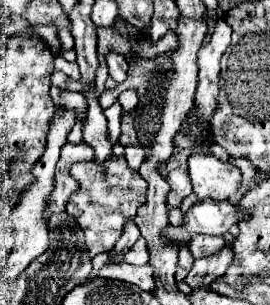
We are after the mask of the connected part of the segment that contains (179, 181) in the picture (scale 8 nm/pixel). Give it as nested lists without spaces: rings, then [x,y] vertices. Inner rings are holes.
[[[182,149],[178,153],[174,153],[168,163],[162,167],[162,173],[166,177],[166,181],[170,183],[170,195],[168,195],[168,209],[172,207],[180,207],[182,199],[188,197],[192,193],[192,185],[190,185],[190,177],[188,177],[188,155],[196,151],[196,149]]]

